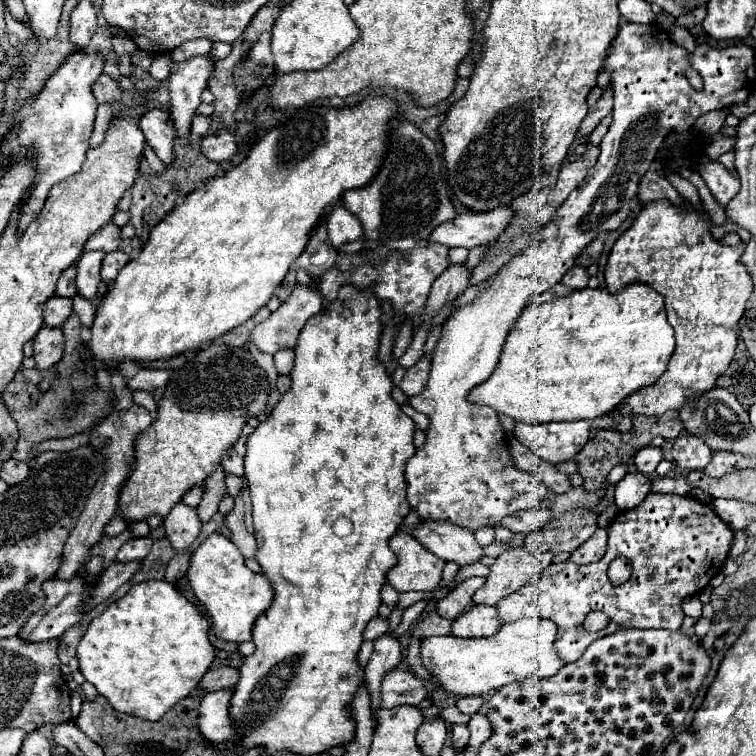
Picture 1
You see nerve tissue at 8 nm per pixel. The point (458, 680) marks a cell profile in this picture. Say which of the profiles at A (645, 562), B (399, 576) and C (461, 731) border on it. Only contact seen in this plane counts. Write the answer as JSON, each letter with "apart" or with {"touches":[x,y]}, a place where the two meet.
{"A":{"touches":[555,635]},"B":"apart","C":"apart"}

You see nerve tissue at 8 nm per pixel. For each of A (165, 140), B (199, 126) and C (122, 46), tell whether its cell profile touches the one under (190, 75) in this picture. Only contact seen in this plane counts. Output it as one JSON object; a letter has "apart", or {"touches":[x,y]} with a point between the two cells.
{"A":{"touches":[173,125]},"B":{"touches":[191,122]},"C":"apart"}

